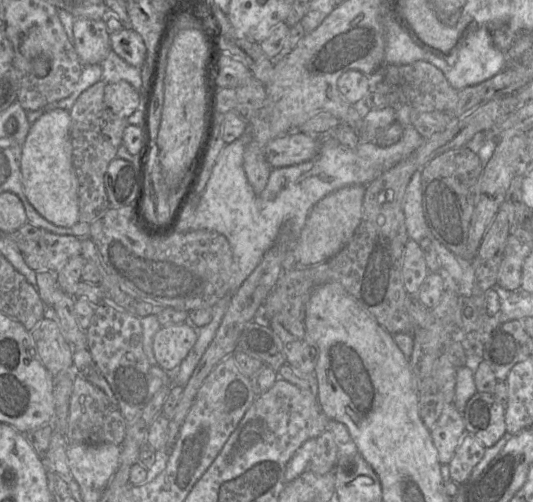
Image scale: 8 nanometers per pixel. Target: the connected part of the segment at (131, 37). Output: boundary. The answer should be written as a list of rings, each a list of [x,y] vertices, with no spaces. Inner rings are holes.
[[[124,26],[110,34],[111,50],[131,66],[141,68],[146,58],[146,46],[139,33]]]

